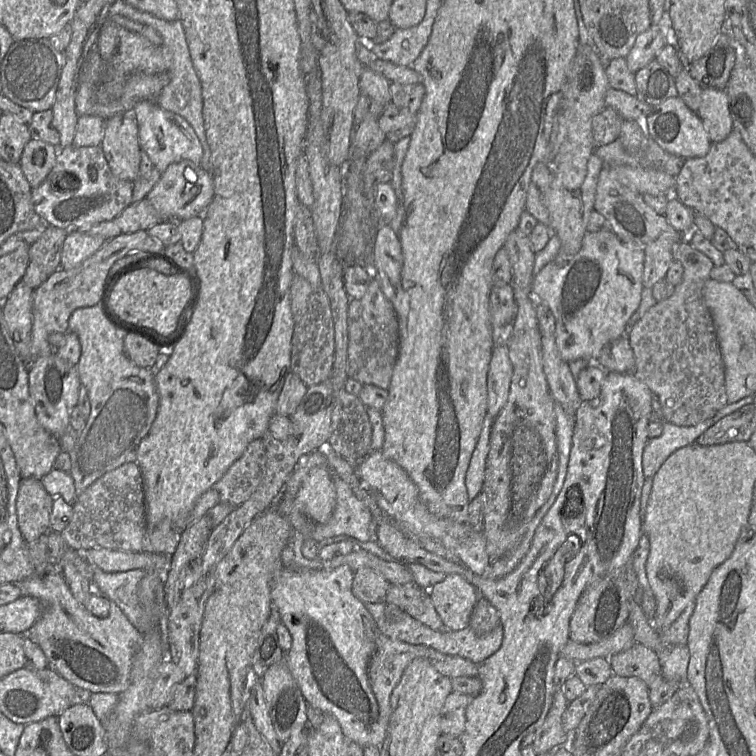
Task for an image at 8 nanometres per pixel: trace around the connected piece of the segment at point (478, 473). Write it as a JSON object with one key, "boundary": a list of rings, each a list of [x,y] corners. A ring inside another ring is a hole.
{"boundary":[[[487,413],[466,471],[465,484],[470,502],[481,492],[483,486],[493,421],[494,418]]]}

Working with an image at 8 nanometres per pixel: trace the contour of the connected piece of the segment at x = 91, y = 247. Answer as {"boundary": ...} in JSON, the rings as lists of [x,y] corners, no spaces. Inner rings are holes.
{"boundary":[[[73,229],[68,231],[62,246],[60,267],[72,269],[79,266],[84,260],[93,255],[107,240]]]}

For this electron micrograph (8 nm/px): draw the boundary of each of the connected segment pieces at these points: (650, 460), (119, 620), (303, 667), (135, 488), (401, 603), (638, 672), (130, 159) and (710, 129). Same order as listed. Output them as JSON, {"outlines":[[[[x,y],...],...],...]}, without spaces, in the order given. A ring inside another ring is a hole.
{"outlines":[[[[652,395],[652,411],[663,425],[663,432],[659,437],[649,438],[642,455],[642,468],[645,479],[653,478],[666,459],[677,449],[695,443],[697,438],[708,428],[725,416],[752,404],[754,396],[747,396],[733,404],[727,404],[713,417],[695,426],[678,426],[664,419],[660,400]]],[[[44,534],[28,544],[28,550],[35,573],[15,583],[20,588],[21,595],[40,600],[43,613],[25,636],[41,648],[48,667],[76,688],[91,693],[121,694],[130,682],[131,668],[140,645],[141,633],[114,602],[110,601],[108,617],[98,618],[74,598],[60,568],[52,565],[47,559]]],[[[347,565],[335,569],[291,570],[282,567],[274,580],[271,599],[292,636],[286,664],[304,698],[314,708],[334,716],[345,736],[364,746],[382,745],[391,717],[391,695],[407,666],[415,658],[427,659],[438,672],[450,678],[475,677],[478,664],[454,655],[443,654],[424,645],[411,645],[381,633],[370,612],[352,592],[354,571]]],[[[136,462],[105,473],[82,492],[73,503],[73,515],[61,535],[70,549],[84,551],[106,548],[120,551],[156,552],[172,556],[181,530],[164,521],[150,529],[146,521],[143,478]]],[[[415,581],[403,585],[391,584],[385,599],[387,604],[396,605],[433,630],[445,629],[429,590],[420,587]]],[[[636,643],[631,648],[608,658],[613,675],[637,677],[648,686],[662,675],[659,655],[651,648]]],[[[134,111],[105,120],[101,149],[115,177],[134,182],[139,174],[139,129]]],[[[702,89],[701,104],[697,114],[712,143],[725,140],[733,130],[726,89]]]]}

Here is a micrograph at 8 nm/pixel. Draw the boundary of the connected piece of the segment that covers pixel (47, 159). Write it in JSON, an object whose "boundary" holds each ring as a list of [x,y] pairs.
{"boundary":[[[34,138],[24,146],[19,164],[31,189],[41,185],[51,172],[58,151],[58,147]]]}

